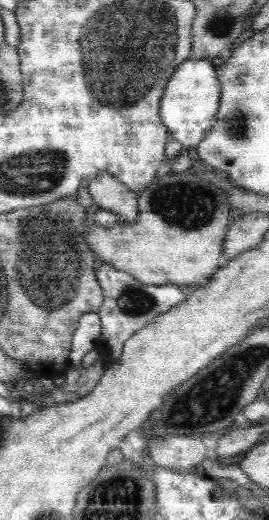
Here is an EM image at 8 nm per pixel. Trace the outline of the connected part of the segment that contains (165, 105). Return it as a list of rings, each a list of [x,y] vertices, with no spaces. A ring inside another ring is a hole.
[[[188,59],[176,67],[176,70],[169,78],[170,82],[166,84],[164,94],[160,99],[160,118],[164,126],[168,129],[170,138],[175,138],[182,144],[184,149],[196,147],[197,144],[207,135],[207,132],[215,123],[216,113],[219,109],[221,98],[221,82],[216,77],[216,69],[212,60]]]

